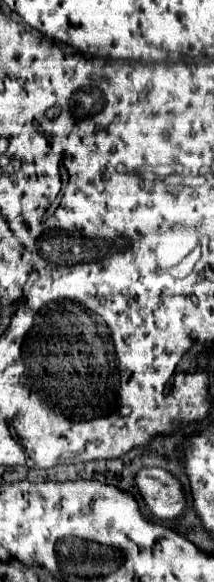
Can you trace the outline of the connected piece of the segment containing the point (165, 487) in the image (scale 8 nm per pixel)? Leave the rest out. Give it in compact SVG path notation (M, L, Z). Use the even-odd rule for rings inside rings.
M142 468L136 474L138 490L150 512L162 520L178 518L186 512L182 482L162 468Z

